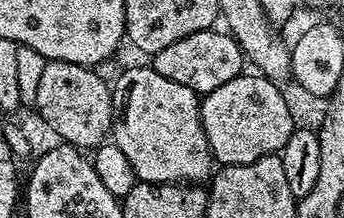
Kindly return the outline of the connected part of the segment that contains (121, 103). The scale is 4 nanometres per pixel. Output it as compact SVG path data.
M151 65L127 68L111 90L111 142L123 149L140 182L197 185L210 178L215 160L209 152L207 133L203 133L201 99L196 91L155 73Z

